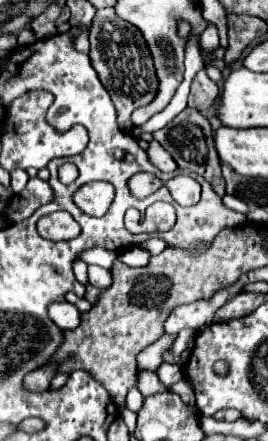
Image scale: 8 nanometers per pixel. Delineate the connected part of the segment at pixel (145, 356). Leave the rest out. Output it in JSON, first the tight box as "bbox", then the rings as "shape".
{"bbox":[137,335,175,371],"shape":[[[163,335],[157,343],[149,345],[145,351],[141,351],[137,355],[137,365],[139,369],[145,369],[145,371],[157,371],[157,367],[161,365],[163,361],[163,351],[175,341],[175,337],[171,335]]]}

